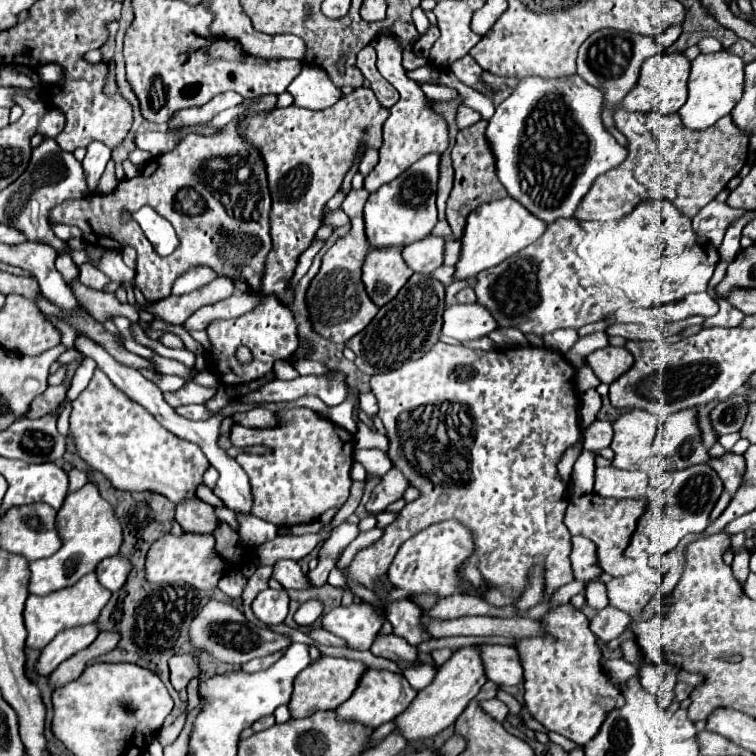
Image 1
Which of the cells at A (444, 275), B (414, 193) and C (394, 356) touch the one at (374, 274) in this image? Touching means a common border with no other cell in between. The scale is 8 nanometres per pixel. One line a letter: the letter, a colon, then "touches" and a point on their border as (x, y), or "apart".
A: apart
B: touches (386, 246)
C: touches (397, 291)

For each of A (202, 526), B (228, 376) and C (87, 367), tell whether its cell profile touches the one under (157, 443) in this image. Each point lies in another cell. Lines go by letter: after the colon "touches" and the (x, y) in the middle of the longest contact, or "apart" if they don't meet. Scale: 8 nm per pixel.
A: touches (186, 500)
B: apart
C: touches (85, 387)

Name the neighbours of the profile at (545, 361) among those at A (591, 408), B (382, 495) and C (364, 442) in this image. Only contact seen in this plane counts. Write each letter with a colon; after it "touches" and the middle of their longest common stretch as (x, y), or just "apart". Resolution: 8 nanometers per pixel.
A: touches (578, 415)
B: touches (403, 474)
C: touches (388, 444)

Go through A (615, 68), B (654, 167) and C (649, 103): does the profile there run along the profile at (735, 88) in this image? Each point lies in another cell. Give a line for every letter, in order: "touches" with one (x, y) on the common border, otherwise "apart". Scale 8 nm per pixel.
A: apart
B: touches (704, 128)
C: touches (687, 86)

